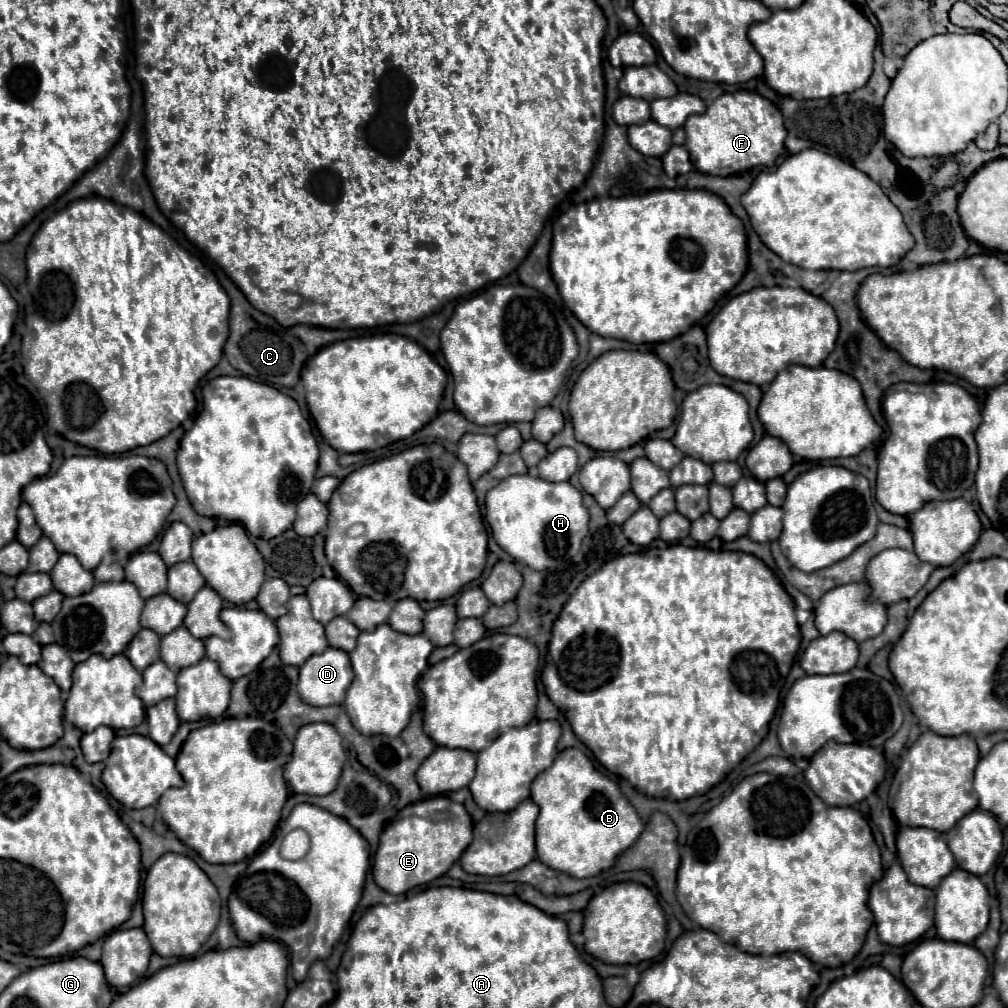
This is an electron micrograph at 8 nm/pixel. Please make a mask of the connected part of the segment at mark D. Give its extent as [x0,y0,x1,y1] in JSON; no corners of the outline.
[298,648,354,706]

